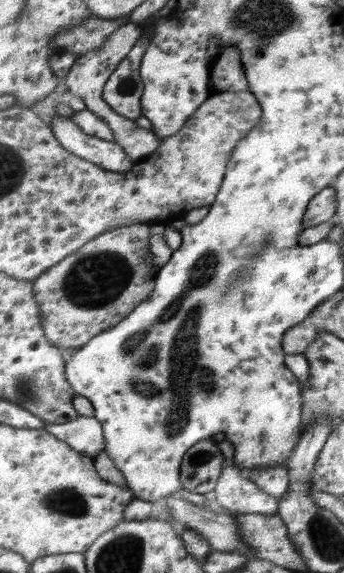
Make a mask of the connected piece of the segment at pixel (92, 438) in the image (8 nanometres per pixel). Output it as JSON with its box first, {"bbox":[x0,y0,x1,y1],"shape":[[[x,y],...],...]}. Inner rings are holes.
{"bbox":[43,416,104,457],"shape":[[[79,416],[64,424],[47,423],[43,429],[58,440],[71,445],[76,452],[96,457],[104,451],[103,428],[94,417]]]}

